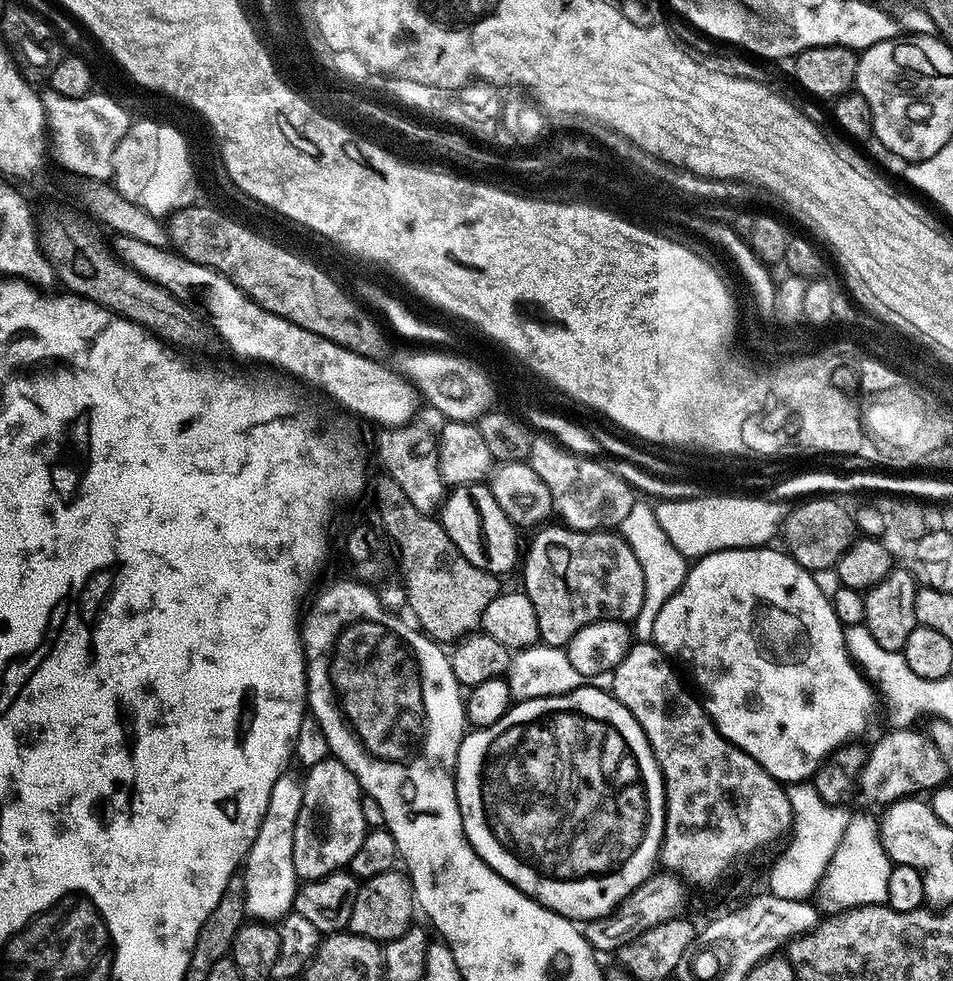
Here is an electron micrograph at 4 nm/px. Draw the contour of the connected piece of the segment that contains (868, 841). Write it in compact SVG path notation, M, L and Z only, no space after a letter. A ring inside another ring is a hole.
M853 813L814 893L817 909L825 915L835 915L848 908L882 904L888 899L889 875L893 864L881 846L879 821L868 814Z

